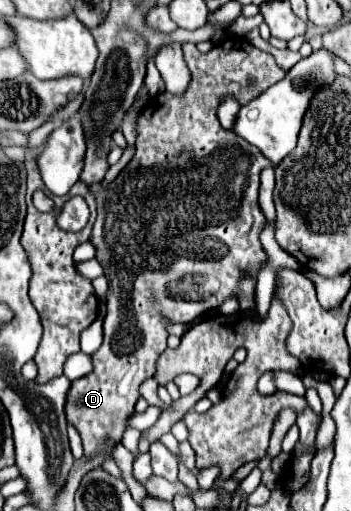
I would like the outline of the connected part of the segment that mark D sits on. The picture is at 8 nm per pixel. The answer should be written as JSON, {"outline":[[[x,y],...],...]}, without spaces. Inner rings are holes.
{"outline":[[[227,37],[225,41],[214,45],[213,49],[209,53],[205,53],[205,55],[201,55],[193,43],[185,43],[183,45],[183,53],[185,53],[187,67],[191,69],[191,75],[193,75],[191,85],[187,87],[187,93],[183,97],[171,97],[171,93],[159,93],[159,95],[151,97],[147,101],[147,105],[143,107],[143,113],[141,113],[139,123],[137,123],[137,143],[135,143],[137,145],[137,153],[135,153],[135,157],[129,161],[129,165],[109,185],[105,185],[105,187],[101,183],[89,185],[89,191],[95,195],[95,201],[97,201],[97,219],[95,219],[93,231],[91,231],[91,243],[97,249],[97,253],[95,253],[97,261],[105,269],[105,277],[109,281],[109,289],[107,289],[107,315],[105,315],[105,321],[103,321],[105,339],[103,339],[101,349],[97,353],[93,353],[95,369],[93,369],[91,375],[81,377],[71,385],[71,391],[67,395],[67,405],[65,405],[65,413],[67,413],[69,423],[73,423],[77,427],[77,431],[79,431],[79,435],[83,439],[85,457],[97,455],[105,447],[107,441],[115,441],[115,443],[121,441],[121,435],[123,435],[123,431],[127,427],[127,421],[133,415],[133,407],[135,407],[135,403],[139,399],[139,385],[145,379],[153,377],[155,361],[167,349],[166,326],[169,323],[191,323],[193,319],[201,317],[203,313],[221,307],[225,299],[229,299],[229,297],[239,299],[241,297],[239,281],[243,277],[247,277],[247,275],[257,279],[259,269],[267,263],[267,255],[265,255],[265,251],[263,251],[263,247],[259,243],[259,227],[265,225],[265,217],[263,217],[263,211],[259,207],[257,197],[259,197],[259,173],[271,163],[267,161],[267,157],[257,147],[253,147],[251,143],[247,143],[239,135],[225,131],[217,119],[216,111],[217,105],[223,99],[223,95],[233,95],[240,105],[246,105],[261,95],[265,89],[269,89],[271,85],[281,81],[285,77],[285,71],[275,63],[273,55],[253,47],[243,37]],[[249,79],[253,79],[255,83],[249,85]]]}

